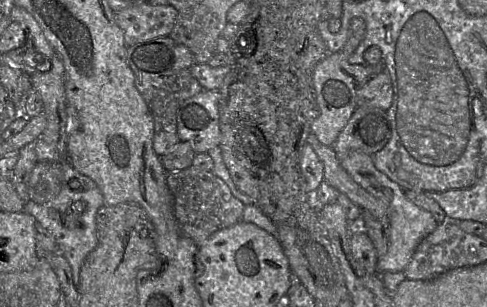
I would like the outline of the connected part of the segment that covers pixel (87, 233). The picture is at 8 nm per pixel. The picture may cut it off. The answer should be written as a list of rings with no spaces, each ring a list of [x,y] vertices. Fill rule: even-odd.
[[[61,160],[63,184],[59,194],[45,204],[36,204],[32,201],[24,205],[23,212],[33,216],[35,221],[45,228],[56,240],[59,253],[69,263],[74,284],[78,289],[81,266],[98,243],[96,214],[104,206],[104,198],[97,185],[88,177],[81,175],[68,160]],[[78,180],[81,187],[73,190],[69,183]]]

